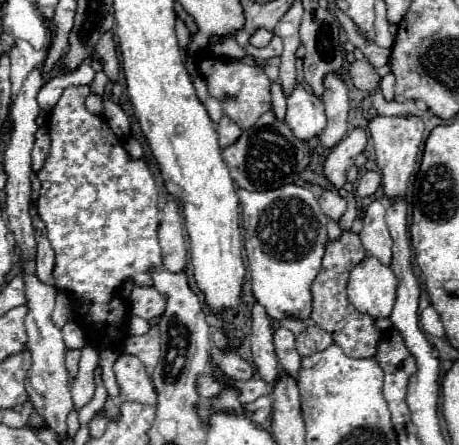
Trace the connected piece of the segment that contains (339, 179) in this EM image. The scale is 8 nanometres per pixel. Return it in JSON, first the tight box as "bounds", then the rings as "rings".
{"bounds":[323,127,367,189],"rings":[[[357,127],[339,145],[335,145],[331,149],[331,153],[327,155],[323,173],[337,189],[341,189],[345,185],[347,171],[353,167],[357,155],[363,153],[365,145],[367,145],[367,133],[365,133],[365,129]]]}

